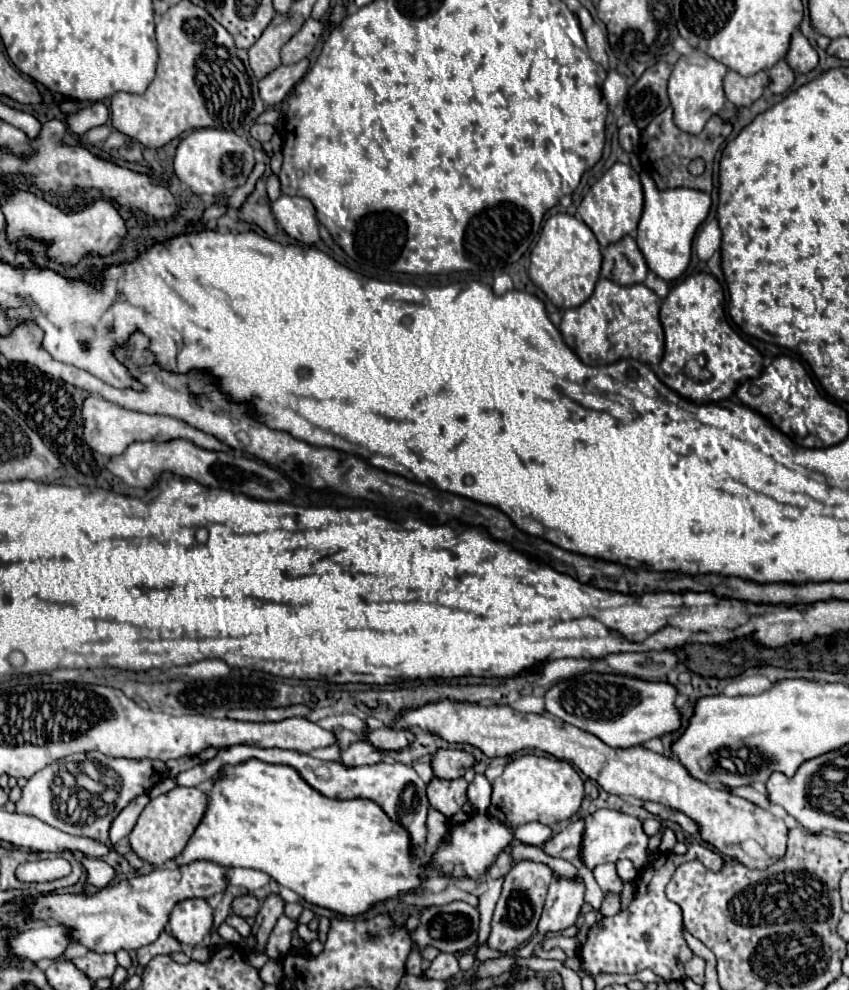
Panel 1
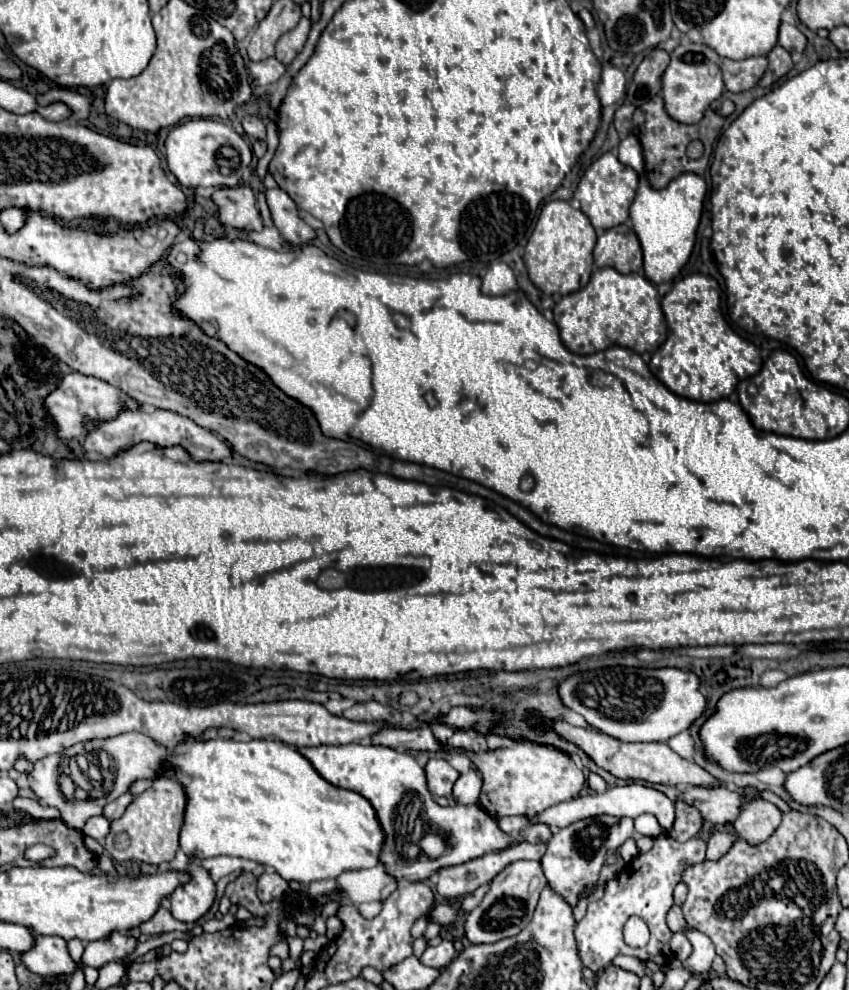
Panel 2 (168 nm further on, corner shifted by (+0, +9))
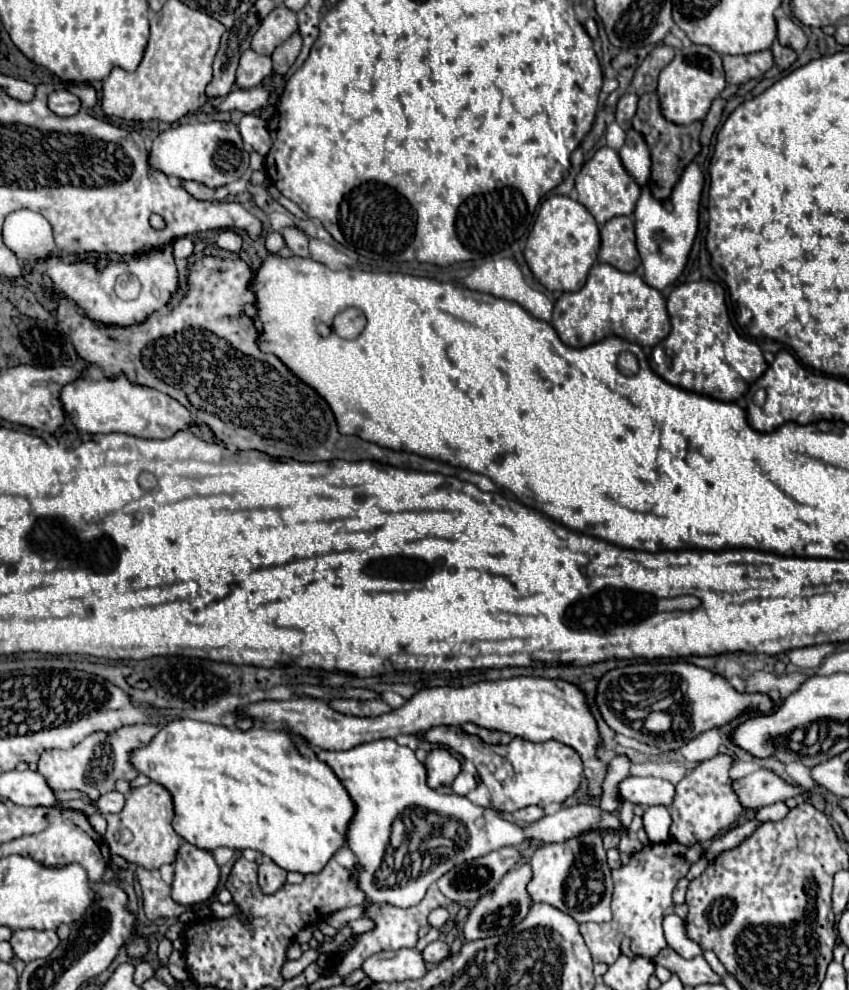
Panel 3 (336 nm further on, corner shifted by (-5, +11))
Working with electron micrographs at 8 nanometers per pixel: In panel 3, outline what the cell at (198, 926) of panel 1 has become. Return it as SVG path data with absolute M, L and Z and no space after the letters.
M183 842L173 862L175 878L171 884L173 900L189 906L205 902L219 884L219 866L209 850Z

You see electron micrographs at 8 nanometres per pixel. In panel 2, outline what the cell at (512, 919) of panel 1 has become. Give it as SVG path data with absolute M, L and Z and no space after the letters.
M518 860L508 864L490 884L490 890L486 892L484 900L478 908L474 908L466 918L466 938L472 944L492 944L502 938L516 936L528 922L532 920L532 914L536 910L536 902L540 898L540 892L548 880L544 878L544 870L540 870L540 862L534 860Z

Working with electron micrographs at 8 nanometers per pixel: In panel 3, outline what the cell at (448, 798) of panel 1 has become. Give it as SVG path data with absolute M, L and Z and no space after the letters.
M433 748L427 754L425 768L427 768L427 784L431 788L451 786L451 782L461 772L459 760L447 748Z

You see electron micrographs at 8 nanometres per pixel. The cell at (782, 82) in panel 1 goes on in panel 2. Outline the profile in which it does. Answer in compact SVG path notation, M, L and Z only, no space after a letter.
M782 46L772 48L772 52L768 54L768 62L770 62L768 70L774 74L774 80L786 76L792 70L792 58Z

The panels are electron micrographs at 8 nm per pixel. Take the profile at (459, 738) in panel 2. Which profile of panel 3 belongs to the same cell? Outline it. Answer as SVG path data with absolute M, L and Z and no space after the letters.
M463 724L463 730L469 732L469 734L475 734L479 736L483 742L487 744L509 744L513 740L513 736L505 734L505 732L497 732L497 730L487 730L487 728L481 728L477 724Z

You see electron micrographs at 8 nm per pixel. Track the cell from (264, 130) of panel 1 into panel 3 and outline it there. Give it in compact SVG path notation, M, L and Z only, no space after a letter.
M245 114L239 122L239 132L243 136L243 142L249 144L257 154L267 156L271 148L271 138L267 130L267 122L255 114Z

